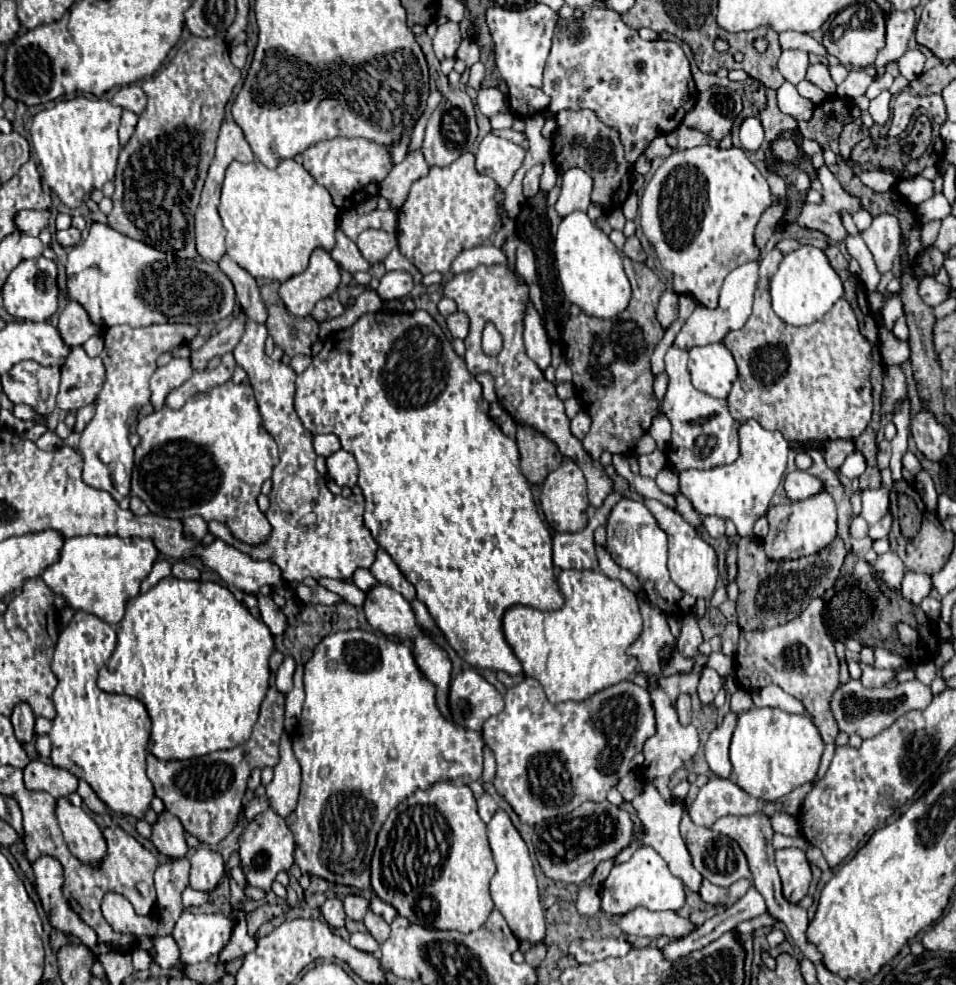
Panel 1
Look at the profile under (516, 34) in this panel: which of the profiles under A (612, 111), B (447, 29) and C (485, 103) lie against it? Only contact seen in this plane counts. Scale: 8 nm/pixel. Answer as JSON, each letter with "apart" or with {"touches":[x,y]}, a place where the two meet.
{"A":{"touches":[544,67]},"B":"apart","C":{"touches":[508,103]}}

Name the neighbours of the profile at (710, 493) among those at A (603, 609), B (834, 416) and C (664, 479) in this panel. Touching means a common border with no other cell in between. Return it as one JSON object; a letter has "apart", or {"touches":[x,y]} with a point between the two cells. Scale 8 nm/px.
{"A":"apart","B":{"touches":[766,428]},"C":{"touches":[678,481]}}

